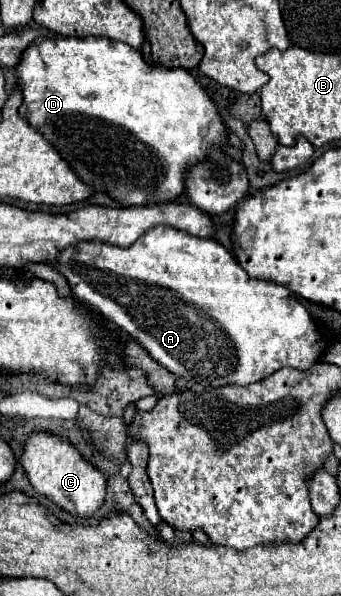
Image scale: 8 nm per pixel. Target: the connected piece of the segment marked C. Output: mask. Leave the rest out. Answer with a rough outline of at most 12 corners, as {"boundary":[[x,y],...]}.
{"boundary":[[28,434],[22,466],[40,494],[94,514],[106,476],[60,434]]}

